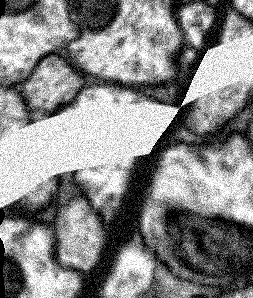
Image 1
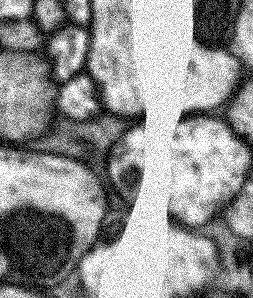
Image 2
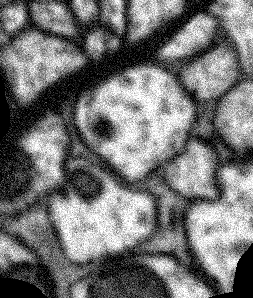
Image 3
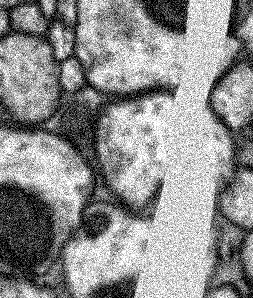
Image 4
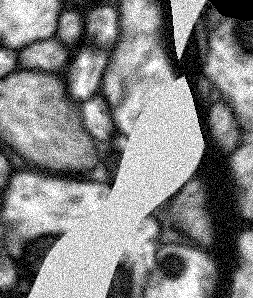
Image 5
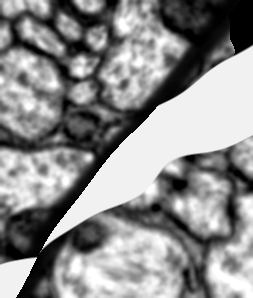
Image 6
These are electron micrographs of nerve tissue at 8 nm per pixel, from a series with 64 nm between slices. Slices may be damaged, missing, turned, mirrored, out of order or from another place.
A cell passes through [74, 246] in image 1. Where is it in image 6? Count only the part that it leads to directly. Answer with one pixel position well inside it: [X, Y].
[203, 209]

